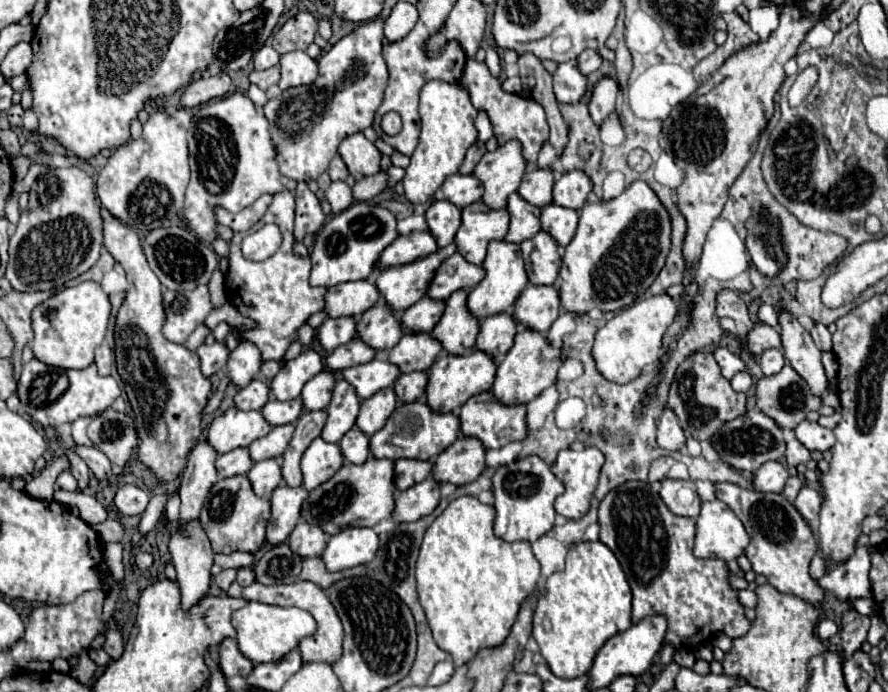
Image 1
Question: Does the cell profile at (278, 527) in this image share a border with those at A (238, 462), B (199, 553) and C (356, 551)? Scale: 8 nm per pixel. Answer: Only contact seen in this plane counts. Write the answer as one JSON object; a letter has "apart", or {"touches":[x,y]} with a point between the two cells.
{"A":"apart","B":"apart","C":"apart"}

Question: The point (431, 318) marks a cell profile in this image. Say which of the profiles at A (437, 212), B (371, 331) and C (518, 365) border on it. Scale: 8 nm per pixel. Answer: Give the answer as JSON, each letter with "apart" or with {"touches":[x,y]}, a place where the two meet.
{"A":"apart","B":{"touches":[400,323]},"C":"apart"}

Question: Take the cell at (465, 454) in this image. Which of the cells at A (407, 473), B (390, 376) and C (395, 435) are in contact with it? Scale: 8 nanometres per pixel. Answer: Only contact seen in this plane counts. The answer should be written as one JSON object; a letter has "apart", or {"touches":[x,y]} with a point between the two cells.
{"A":{"touches":[432,468]},"B":"apart","C":{"touches":[446,448]}}

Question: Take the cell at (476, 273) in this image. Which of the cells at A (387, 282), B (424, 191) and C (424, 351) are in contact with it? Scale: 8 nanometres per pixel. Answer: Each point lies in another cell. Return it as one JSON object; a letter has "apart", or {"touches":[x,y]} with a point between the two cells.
{"A":{"touches":[434,271]},"B":"apart","C":"apart"}

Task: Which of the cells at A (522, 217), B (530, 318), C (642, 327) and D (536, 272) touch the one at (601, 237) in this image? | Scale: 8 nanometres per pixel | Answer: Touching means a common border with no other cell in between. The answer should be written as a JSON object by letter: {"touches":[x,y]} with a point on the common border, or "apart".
{"A":"apart","B":{"touches":[558,298]},"C":{"touches":[630,305]},"D":{"touches":[559,268]}}

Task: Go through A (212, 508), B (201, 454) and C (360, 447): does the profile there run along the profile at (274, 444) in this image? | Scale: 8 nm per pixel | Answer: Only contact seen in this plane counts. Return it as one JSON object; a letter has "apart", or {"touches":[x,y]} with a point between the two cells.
{"A":"apart","B":"apart","C":"apart"}

